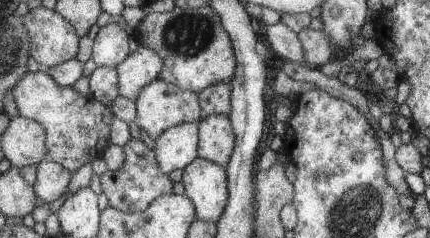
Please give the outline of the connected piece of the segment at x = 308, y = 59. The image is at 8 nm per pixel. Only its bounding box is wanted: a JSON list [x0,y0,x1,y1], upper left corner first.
[298,28,333,68]

